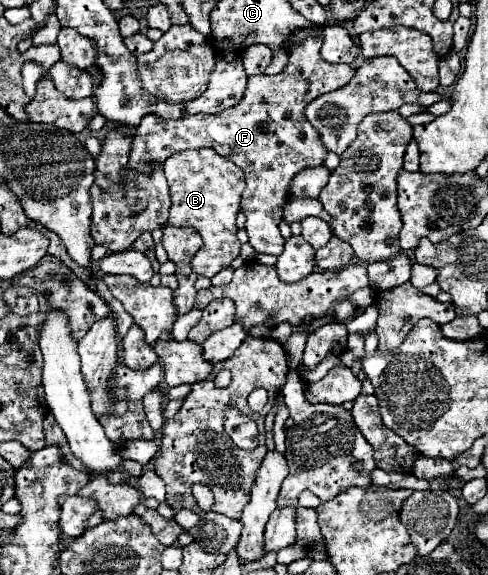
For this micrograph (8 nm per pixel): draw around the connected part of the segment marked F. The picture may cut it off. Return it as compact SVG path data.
M320 35L308 37L290 51L288 65L282 73L274 77L248 77L248 87L242 101L222 113L200 113L184 119L162 119L148 113L142 117L142 123L136 129L128 161L130 167L142 171L148 169L150 161L164 161L170 153L198 147L212 147L222 157L230 157L230 161L236 163L246 177L246 189L240 205L246 215L248 243L256 253L280 255L284 251L284 237L278 231L278 223L282 221L282 207L288 201L288 183L294 173L306 167L322 165L328 155L318 131L308 125L304 109L318 95L344 87L354 75L354 67L350 65L334 65L324 61L320 55L320 45Z

